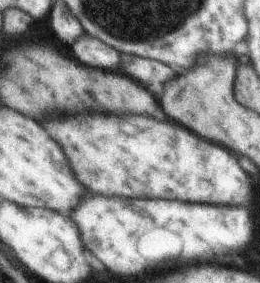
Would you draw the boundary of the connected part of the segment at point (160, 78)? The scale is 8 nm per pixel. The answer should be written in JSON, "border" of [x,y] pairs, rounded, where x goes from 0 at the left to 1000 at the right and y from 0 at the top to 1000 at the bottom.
{"border":[[[485,187],[465,191],[473,223],[465,244],[504,265],[512,279],[542,286],[581,329],[619,329],[627,322],[627,293],[642,293],[650,279],[665,279],[681,261],[673,247],[638,223],[596,216],[581,205],[519,201]]]}

